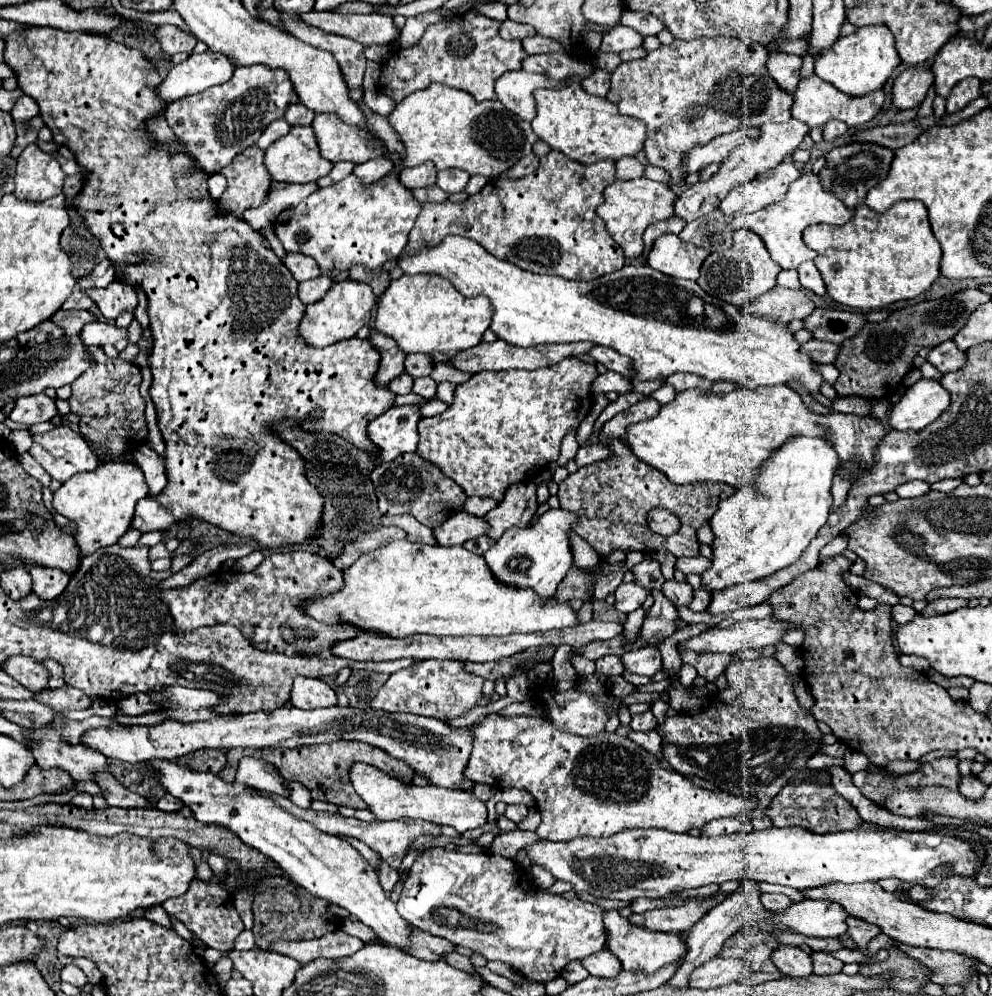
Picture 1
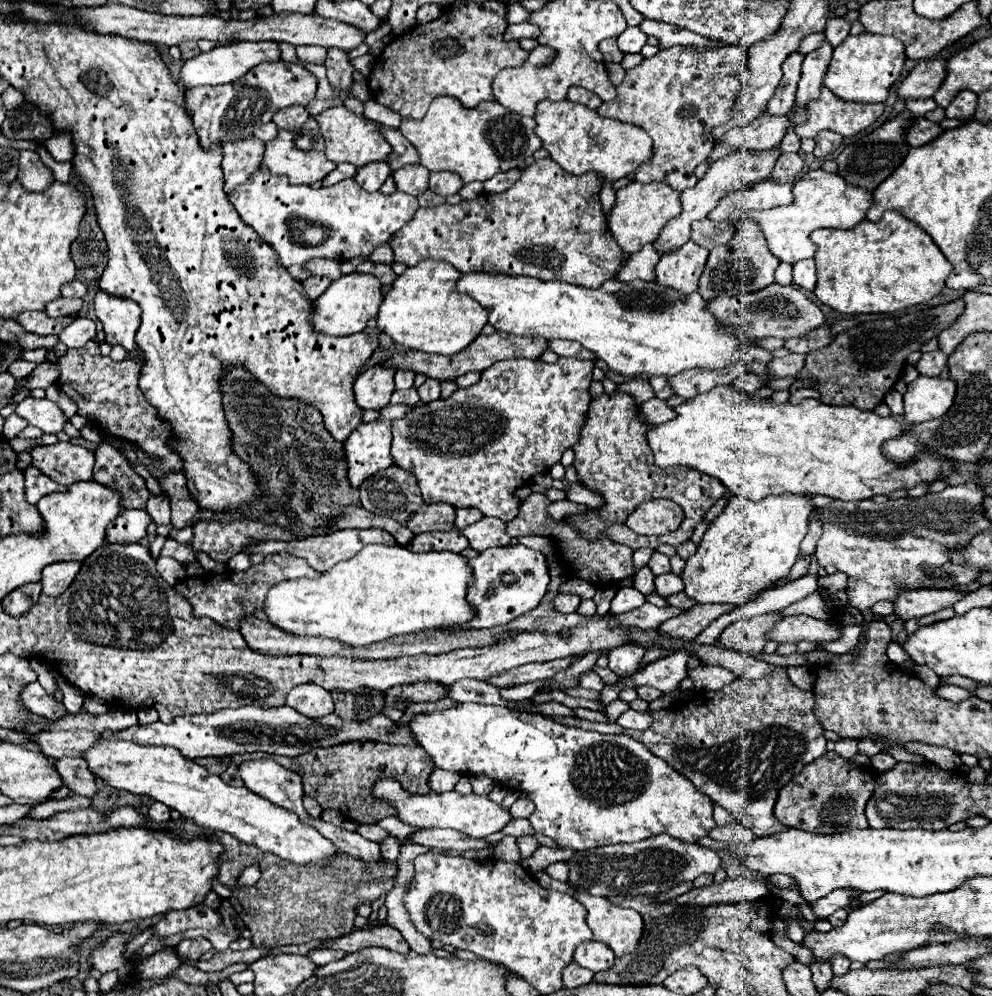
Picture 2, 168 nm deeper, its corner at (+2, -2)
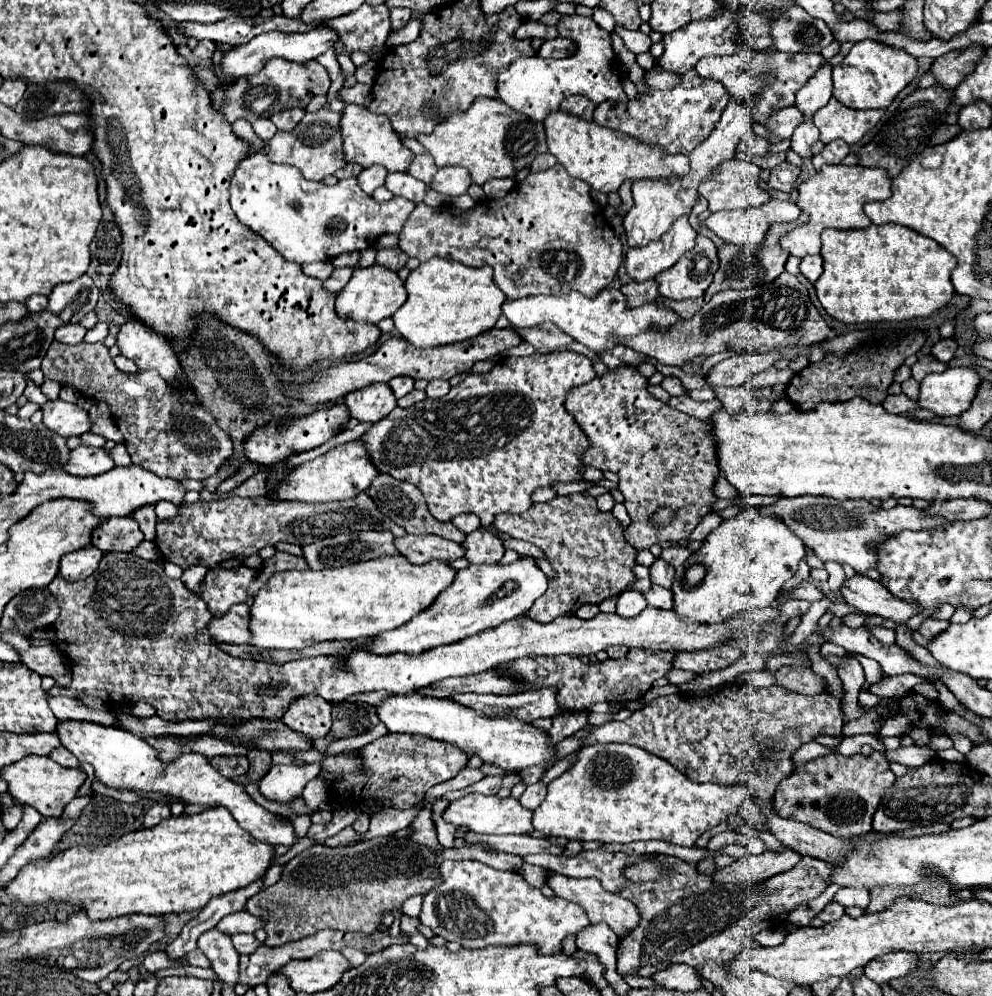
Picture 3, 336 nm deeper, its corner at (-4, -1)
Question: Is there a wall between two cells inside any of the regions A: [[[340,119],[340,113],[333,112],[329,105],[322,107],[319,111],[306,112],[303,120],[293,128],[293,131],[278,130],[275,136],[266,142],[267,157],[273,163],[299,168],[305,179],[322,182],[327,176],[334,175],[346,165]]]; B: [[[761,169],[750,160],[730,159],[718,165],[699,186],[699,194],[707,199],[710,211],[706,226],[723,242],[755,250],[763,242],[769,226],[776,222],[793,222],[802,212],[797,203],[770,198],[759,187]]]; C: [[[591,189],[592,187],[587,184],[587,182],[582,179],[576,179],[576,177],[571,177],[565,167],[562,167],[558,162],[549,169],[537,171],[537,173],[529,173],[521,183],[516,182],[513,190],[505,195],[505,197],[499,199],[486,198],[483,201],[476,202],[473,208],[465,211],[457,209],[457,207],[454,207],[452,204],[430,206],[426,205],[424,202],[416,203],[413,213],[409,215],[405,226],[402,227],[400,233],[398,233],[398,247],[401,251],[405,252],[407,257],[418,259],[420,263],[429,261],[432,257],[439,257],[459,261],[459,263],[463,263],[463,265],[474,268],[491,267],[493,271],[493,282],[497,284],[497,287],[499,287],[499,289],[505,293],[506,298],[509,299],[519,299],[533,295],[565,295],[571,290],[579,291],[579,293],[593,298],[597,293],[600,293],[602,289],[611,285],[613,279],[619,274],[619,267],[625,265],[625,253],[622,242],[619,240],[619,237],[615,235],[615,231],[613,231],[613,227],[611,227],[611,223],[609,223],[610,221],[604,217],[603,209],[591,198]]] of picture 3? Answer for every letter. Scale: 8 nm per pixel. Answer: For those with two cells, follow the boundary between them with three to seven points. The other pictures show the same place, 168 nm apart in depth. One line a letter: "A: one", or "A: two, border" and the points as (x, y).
A: one
B: two, border (770, 199), (756, 207), (723, 209), (710, 212)
C: one

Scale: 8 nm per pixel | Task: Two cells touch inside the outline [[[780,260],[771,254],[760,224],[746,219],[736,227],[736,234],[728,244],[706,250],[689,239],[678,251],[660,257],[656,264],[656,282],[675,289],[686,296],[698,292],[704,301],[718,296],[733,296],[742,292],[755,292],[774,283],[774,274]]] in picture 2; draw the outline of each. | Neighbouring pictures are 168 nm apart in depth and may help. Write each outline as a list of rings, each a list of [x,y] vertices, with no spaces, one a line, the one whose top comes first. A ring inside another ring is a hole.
[[[746,219],[736,227],[736,234],[728,244],[710,250],[703,274],[700,276],[698,293],[704,301],[718,296],[733,296],[742,292],[755,292],[774,283],[774,274],[780,260],[771,254],[760,224]]]
[[[689,239],[689,242],[686,242],[678,251],[660,257],[655,268],[656,282],[665,288],[675,289],[677,292],[682,293],[683,296],[698,292],[700,276],[704,272],[709,254],[710,251],[706,250],[706,248],[702,248],[694,240]]]

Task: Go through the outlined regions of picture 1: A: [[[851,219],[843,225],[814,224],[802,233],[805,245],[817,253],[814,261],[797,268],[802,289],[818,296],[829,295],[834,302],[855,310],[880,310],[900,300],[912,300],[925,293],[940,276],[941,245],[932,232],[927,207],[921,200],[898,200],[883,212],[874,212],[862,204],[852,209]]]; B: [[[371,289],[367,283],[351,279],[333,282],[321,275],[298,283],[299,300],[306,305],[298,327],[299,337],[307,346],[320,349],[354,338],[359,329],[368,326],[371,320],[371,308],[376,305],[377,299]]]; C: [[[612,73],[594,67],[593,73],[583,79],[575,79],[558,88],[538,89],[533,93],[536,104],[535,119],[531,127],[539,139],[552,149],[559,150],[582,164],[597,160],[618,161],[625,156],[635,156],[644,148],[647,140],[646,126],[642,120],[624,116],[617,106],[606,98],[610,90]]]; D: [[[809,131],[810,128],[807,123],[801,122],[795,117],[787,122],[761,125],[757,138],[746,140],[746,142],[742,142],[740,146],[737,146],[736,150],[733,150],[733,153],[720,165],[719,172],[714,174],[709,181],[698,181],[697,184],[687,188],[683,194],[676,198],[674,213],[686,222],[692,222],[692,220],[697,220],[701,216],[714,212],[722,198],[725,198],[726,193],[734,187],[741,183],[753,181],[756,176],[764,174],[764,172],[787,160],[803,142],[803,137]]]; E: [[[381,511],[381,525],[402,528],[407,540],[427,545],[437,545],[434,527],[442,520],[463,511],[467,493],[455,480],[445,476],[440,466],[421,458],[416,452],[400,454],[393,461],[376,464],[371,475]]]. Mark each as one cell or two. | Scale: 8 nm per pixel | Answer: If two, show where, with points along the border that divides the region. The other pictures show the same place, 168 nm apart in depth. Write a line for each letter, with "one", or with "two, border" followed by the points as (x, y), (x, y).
A: two, border (814, 261), (814, 265), (824, 282), (826, 294)
B: two, border (333, 282), (319, 299), (306, 305)
C: two, border (581, 80), (581, 85), (589, 93), (605, 97)
D: one
E: two, border (382, 515), (410, 513), (418, 521), (432, 528)

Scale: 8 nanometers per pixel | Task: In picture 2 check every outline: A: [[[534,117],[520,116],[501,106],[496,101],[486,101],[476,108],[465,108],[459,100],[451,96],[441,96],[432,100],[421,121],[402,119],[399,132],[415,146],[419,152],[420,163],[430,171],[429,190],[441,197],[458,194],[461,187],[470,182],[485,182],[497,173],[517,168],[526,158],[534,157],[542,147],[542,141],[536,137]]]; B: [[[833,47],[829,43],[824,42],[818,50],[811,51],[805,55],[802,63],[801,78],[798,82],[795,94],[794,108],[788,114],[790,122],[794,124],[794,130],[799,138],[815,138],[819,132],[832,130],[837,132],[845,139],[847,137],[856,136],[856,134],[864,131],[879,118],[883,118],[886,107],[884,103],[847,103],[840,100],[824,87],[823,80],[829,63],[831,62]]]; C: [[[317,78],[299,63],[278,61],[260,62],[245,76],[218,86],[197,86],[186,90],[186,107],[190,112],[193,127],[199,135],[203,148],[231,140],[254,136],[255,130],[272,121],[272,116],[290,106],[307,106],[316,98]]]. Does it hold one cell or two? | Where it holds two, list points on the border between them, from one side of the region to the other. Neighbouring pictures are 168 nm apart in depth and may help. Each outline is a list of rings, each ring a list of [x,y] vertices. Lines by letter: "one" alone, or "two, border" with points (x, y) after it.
A: two, border (430, 172), (434, 170), (453, 171), (464, 184)
B: two, border (823, 87), (820, 89), (818, 98), (807, 108), (806, 120), (795, 126)
C: one

